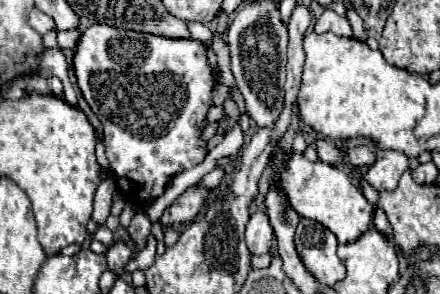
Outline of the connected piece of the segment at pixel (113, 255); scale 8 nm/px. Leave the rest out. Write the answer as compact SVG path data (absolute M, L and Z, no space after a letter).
M116 242L116 244L108 250L106 258L108 258L108 270L112 270L112 272L116 274L116 278L120 278L120 276L124 274L124 266L134 258L134 252L132 252L132 248L126 246L124 242Z

